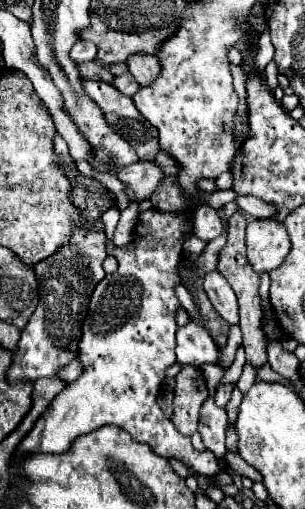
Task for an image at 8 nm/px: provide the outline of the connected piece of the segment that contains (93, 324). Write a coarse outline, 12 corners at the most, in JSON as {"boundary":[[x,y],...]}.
{"boundary":[[141,211],[95,287],[83,373],[17,451],[117,425],[221,473],[157,403],[177,362],[189,211]]}

